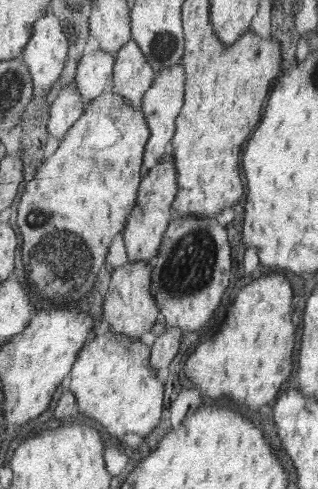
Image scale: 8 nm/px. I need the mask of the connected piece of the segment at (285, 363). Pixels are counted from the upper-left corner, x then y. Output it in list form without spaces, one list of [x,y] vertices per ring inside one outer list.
[[[279,273],[265,275],[241,288],[215,339],[211,337],[207,343],[196,347],[185,363],[185,373],[191,384],[199,387],[199,391],[207,397],[227,397],[251,411],[259,411],[263,405],[275,403],[283,383],[293,373],[295,363],[293,351],[297,345],[297,327],[293,323],[293,295],[295,291],[291,283]]]

